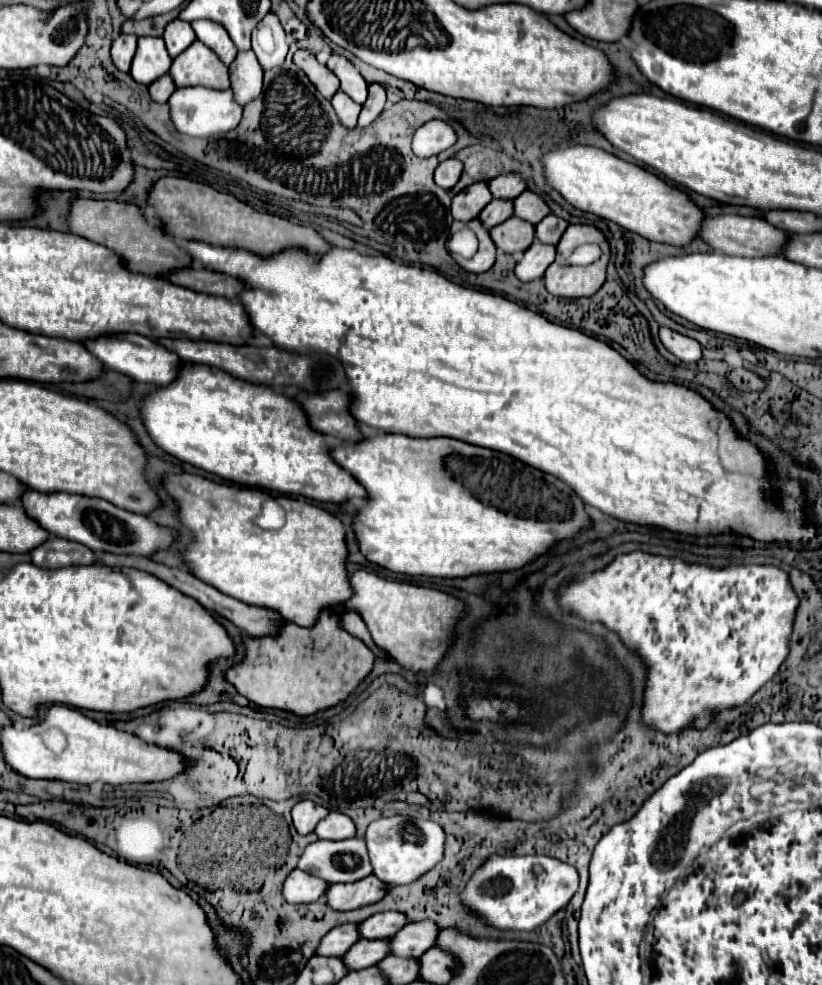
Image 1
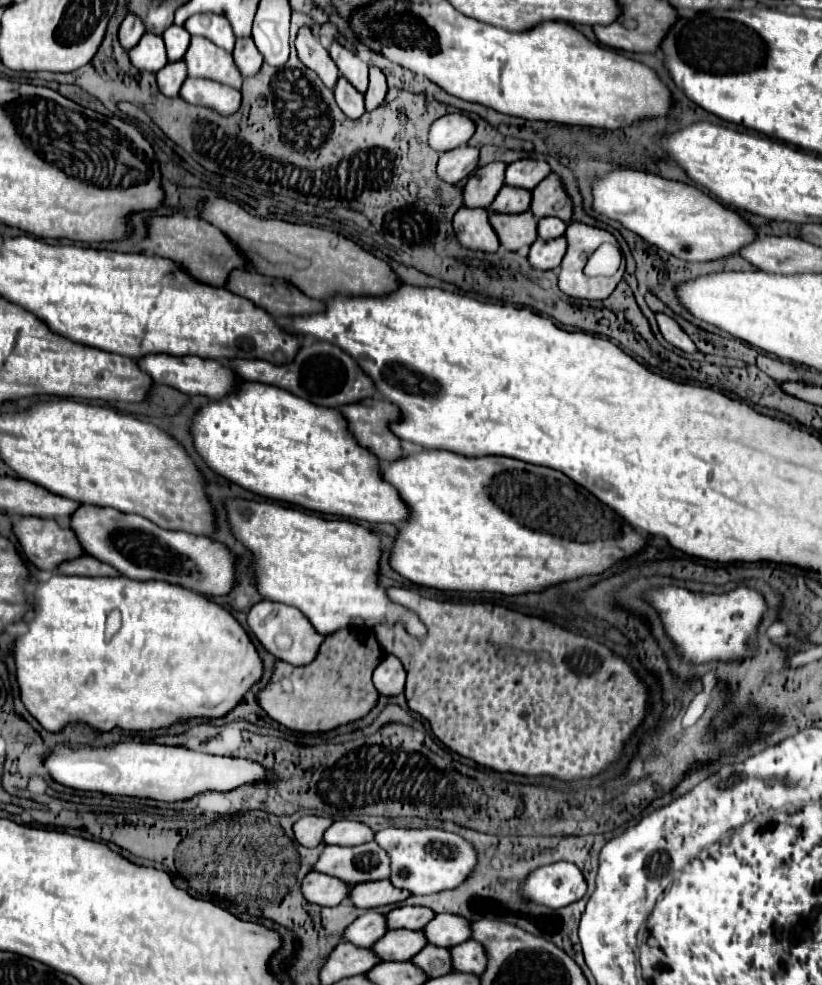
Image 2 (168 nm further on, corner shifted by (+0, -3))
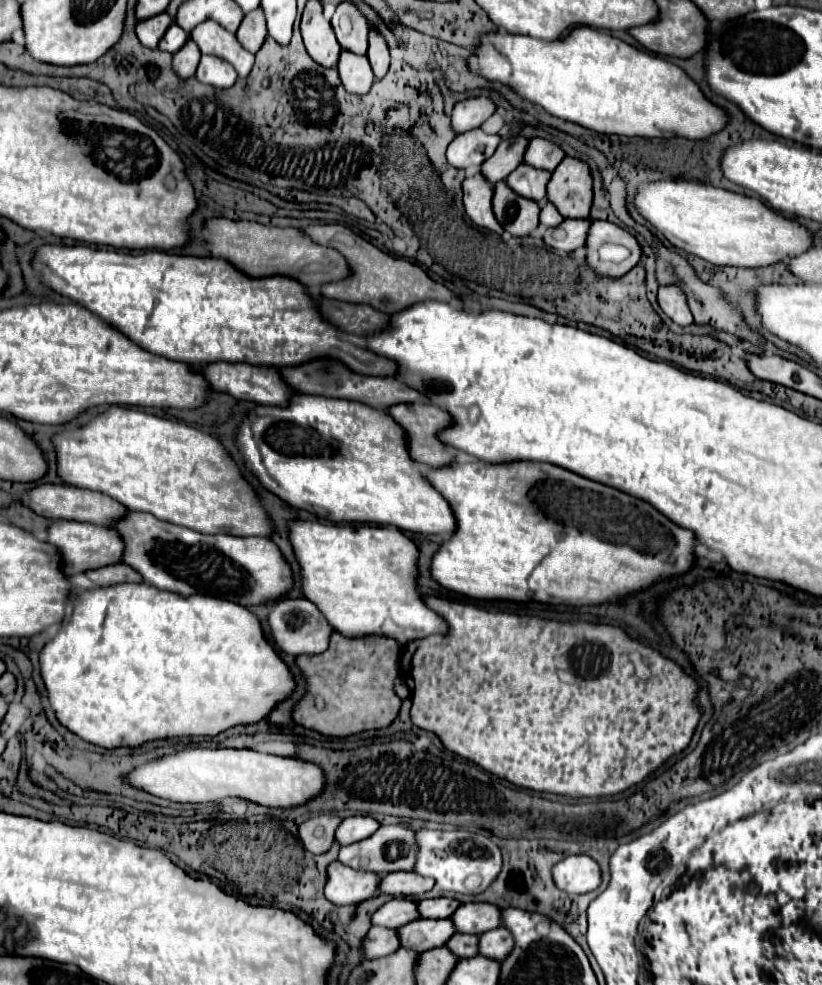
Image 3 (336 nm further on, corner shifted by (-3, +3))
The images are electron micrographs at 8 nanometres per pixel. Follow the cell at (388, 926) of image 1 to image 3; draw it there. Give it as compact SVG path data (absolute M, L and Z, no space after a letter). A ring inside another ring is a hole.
M441 897L441 899L421 899L417 903L417 911L419 911L419 917L425 917L425 919L449 919L449 915L459 905L461 905L459 901L447 899L447 897Z

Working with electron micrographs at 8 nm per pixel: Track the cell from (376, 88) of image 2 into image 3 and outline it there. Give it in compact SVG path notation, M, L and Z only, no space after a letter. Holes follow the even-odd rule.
M371 29L371 33L369 33L367 59L371 63L375 79L383 79L385 73L389 71L389 49L387 49L385 39L375 29Z

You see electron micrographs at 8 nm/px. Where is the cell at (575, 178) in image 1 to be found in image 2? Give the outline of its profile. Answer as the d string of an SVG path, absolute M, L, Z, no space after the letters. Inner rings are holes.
M632 169L612 171L604 179L594 181L592 193L594 193L594 209L598 213L602 213L610 219L622 221L624 227L628 227L630 231L634 231L648 243L664 249L666 253L670 253L678 259L684 259L684 261L704 263L704 261L716 261L716 259L726 259L726 257L738 255L742 251L742 245L748 245L758 235L758 231L746 219L742 219L734 209L724 207L722 203L712 199L708 193L704 193L702 189L680 183L680 181L668 181L668 179L662 179L662 177L646 173L646 171L632 171Z

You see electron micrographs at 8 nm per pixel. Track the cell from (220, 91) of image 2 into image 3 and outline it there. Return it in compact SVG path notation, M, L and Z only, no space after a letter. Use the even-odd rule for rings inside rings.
M203 55L197 67L195 79L199 83L205 83L217 89L229 89L235 85L237 73L233 71L233 67L229 67L229 63L223 63L221 59L213 59L211 55Z

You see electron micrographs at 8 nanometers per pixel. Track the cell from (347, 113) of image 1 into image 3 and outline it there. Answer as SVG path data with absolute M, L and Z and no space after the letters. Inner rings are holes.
M343 51L337 67L339 67L339 77L347 93L357 97L363 97L369 93L369 87L375 83L375 77L367 57L349 55L349 51Z

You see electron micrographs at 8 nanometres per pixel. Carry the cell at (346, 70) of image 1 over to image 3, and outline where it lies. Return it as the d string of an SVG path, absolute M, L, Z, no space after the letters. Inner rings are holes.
M341 3L331 19L339 45L355 55L367 55L369 25L365 17L351 3Z

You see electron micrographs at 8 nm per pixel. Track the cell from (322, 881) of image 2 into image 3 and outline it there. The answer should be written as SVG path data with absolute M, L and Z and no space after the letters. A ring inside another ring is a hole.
M333 861L327 867L327 883L325 883L325 897L335 905L353 905L361 903L377 893L379 875L355 871L351 867Z

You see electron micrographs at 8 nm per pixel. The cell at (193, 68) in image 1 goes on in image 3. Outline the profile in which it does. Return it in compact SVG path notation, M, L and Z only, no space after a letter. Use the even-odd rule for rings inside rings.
M209 19L205 23L199 23L189 35L203 55L213 55L231 63L241 79L249 75L253 67L253 55L237 43L233 33L225 31L221 25Z

